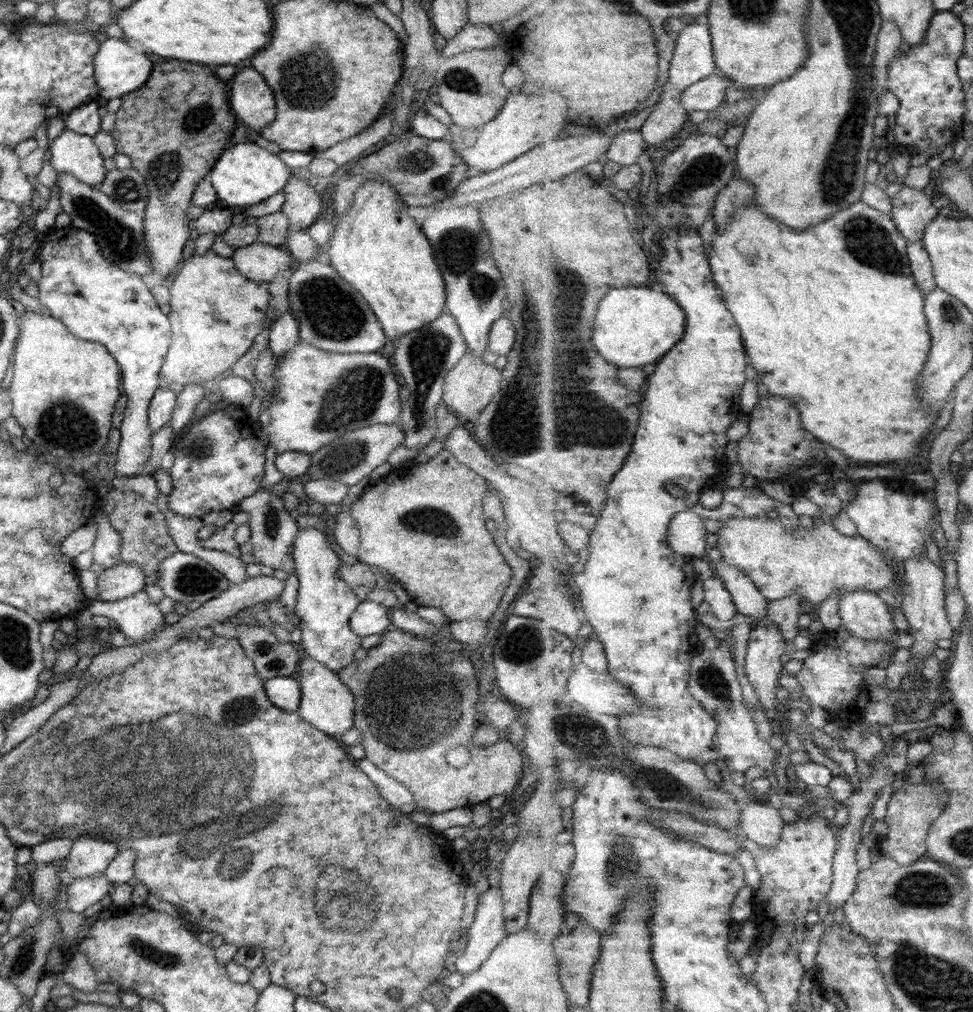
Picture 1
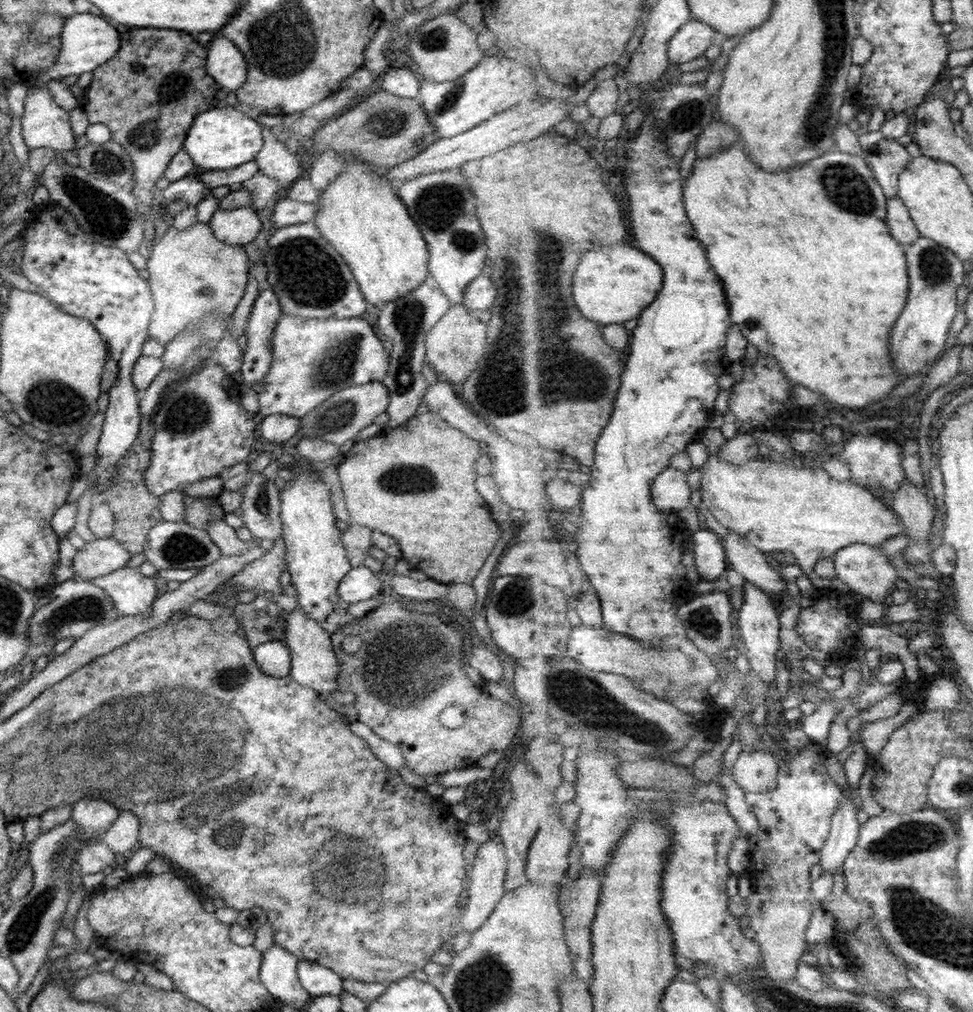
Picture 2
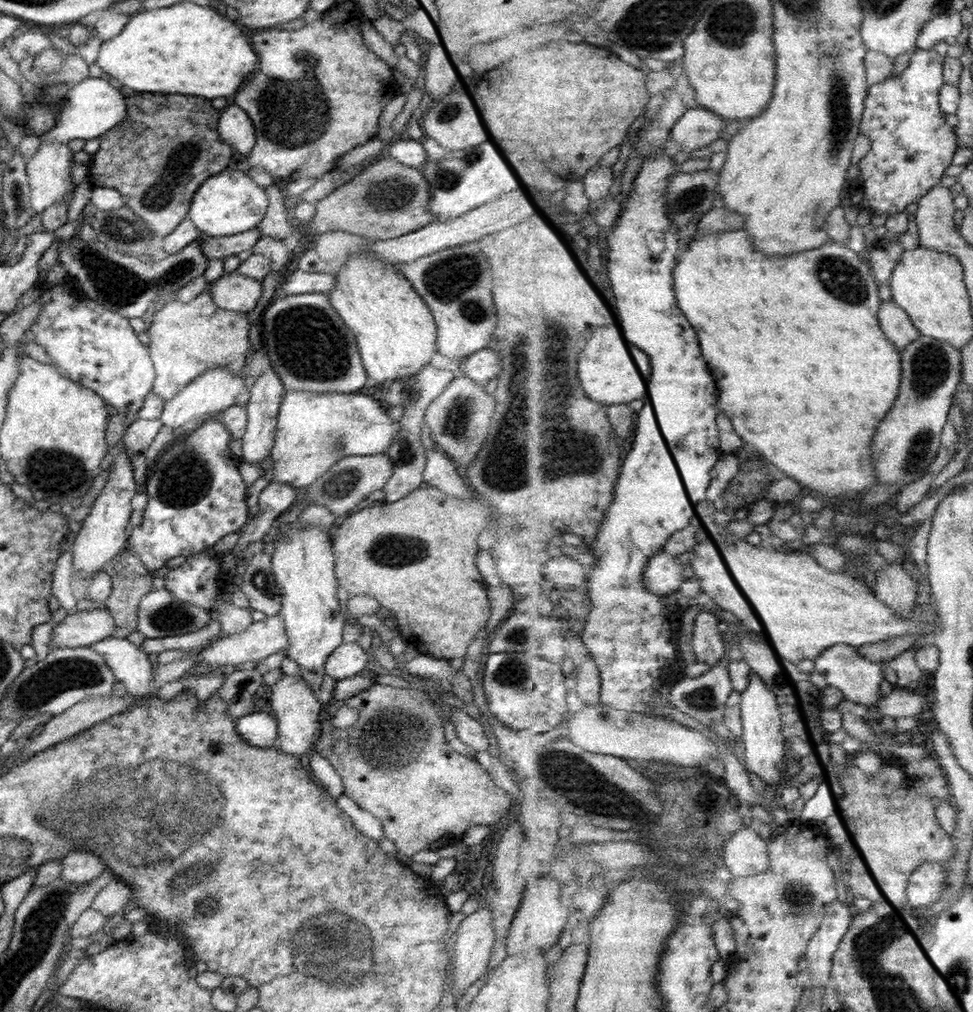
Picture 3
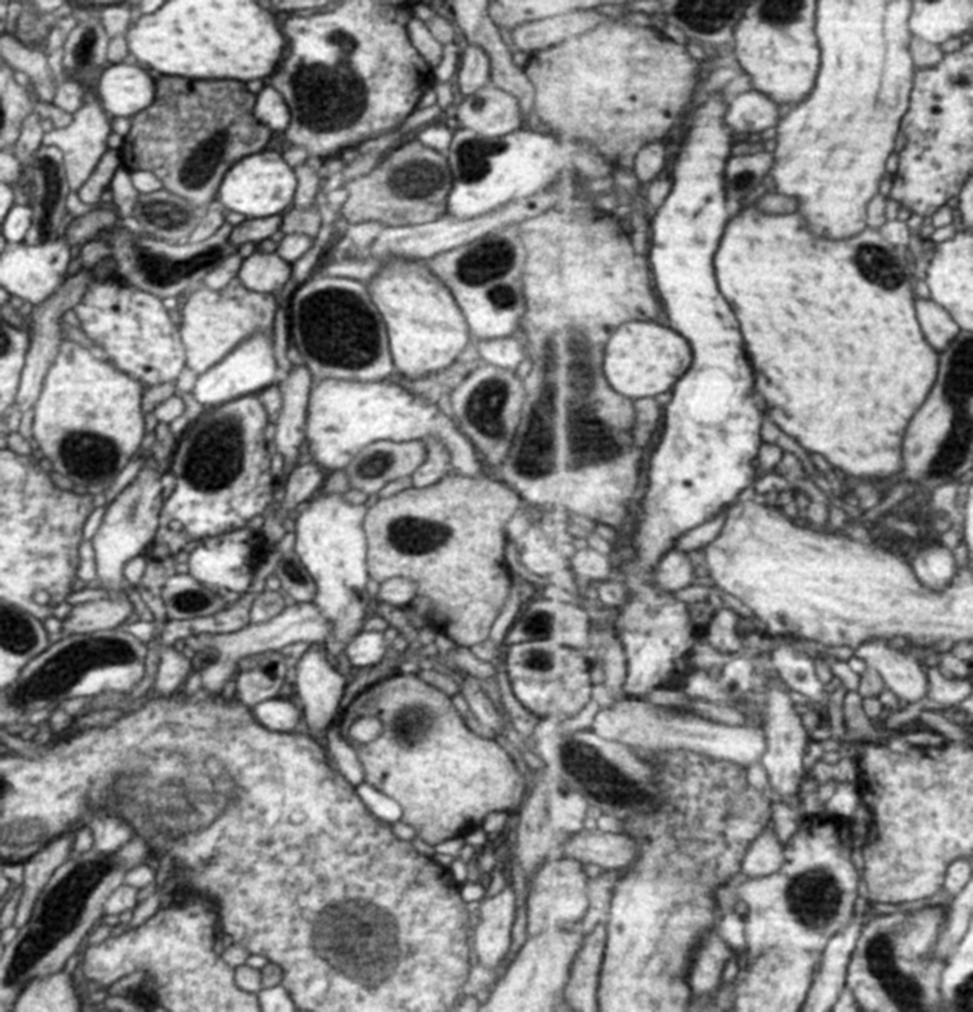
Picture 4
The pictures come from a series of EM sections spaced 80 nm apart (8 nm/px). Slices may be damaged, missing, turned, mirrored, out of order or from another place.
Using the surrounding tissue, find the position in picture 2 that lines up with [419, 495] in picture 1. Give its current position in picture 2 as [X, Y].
[406, 457]

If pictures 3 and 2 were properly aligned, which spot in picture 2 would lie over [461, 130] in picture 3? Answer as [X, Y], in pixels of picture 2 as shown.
[445, 57]

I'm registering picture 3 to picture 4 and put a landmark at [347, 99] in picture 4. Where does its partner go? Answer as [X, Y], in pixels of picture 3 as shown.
[312, 114]

